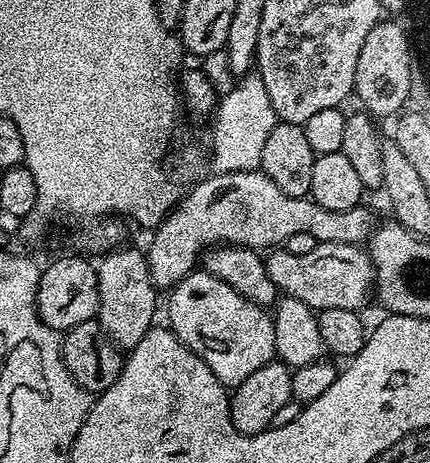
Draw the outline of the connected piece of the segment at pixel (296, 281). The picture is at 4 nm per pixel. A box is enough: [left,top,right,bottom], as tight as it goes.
[266,242,375,313]

